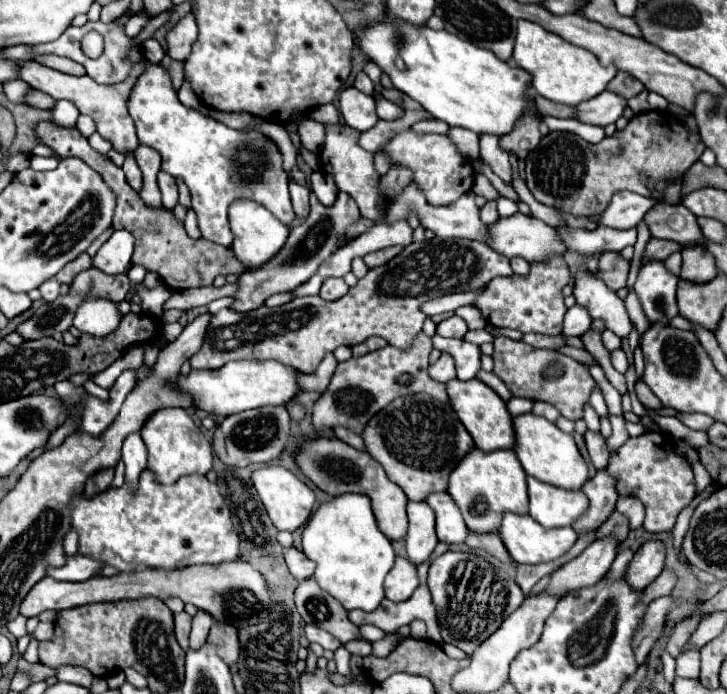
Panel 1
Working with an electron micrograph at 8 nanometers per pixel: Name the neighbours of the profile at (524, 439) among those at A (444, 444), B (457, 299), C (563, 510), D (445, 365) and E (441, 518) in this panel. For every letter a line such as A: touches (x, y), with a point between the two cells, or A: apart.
A: apart
B: apart
C: touches (553, 485)
D: apart
E: apart

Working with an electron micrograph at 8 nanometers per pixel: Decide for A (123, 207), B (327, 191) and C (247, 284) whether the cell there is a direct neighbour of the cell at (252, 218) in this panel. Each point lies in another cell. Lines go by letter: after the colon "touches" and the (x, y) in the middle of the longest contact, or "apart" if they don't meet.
A: touches (243, 263)
B: apart
C: touches (275, 254)

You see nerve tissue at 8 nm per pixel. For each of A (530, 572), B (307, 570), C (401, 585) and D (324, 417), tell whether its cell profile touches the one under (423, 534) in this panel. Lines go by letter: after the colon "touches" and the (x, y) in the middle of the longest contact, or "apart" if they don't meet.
A: apart
B: apart
C: touches (410, 561)
D: apart

